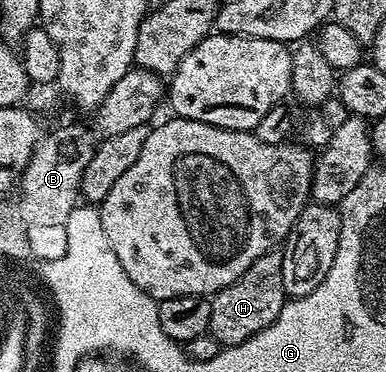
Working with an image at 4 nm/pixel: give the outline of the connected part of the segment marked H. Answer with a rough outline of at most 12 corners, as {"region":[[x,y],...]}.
{"region":[[270,249],[211,297],[209,332],[240,345],[288,301]]}

